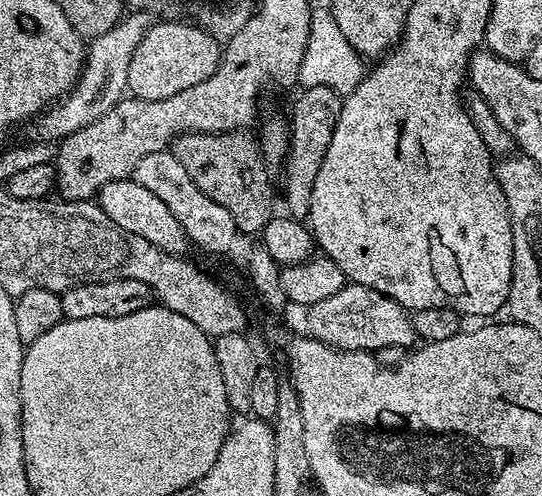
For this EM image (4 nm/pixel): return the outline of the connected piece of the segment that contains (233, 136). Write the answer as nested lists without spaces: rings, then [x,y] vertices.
[[[250,131],[184,132],[171,142],[171,153],[185,166],[189,178],[197,182],[201,194],[209,194],[217,206],[225,206],[235,223],[236,233],[262,233],[271,221],[271,176],[269,165],[259,150],[258,139]]]

